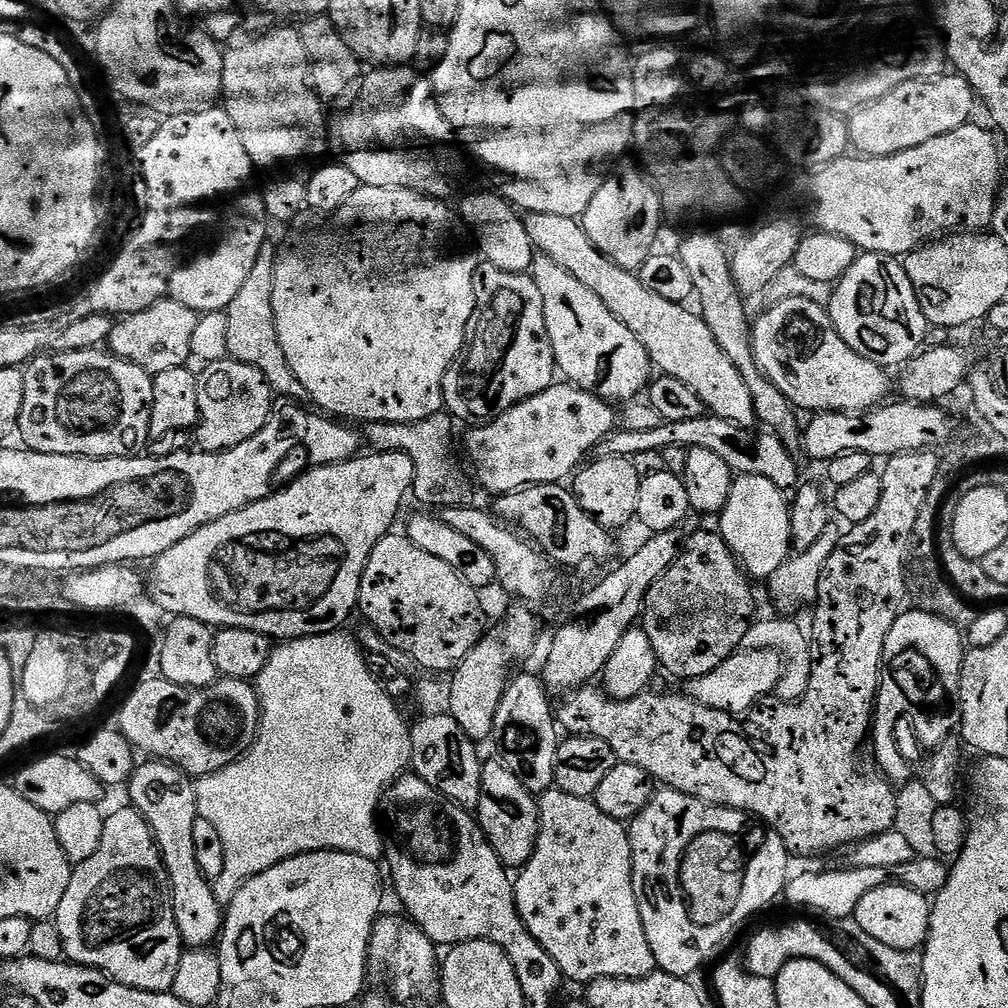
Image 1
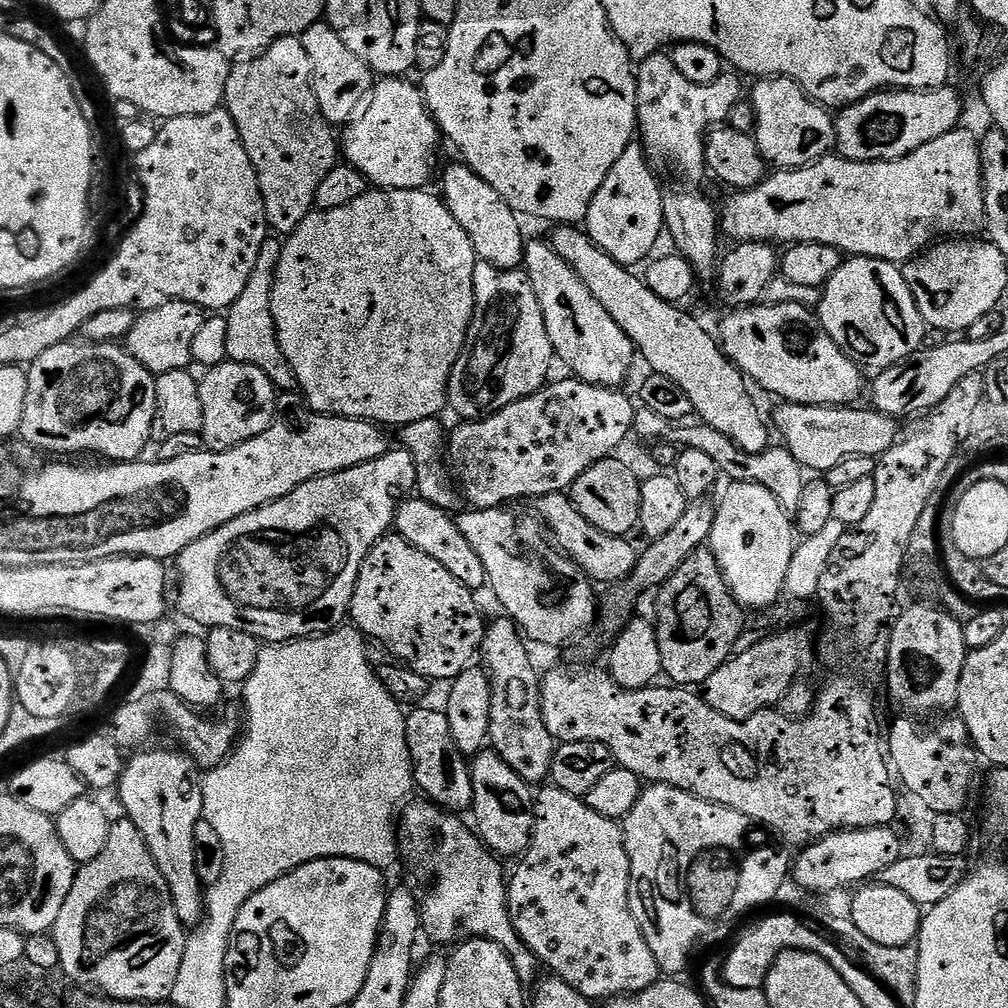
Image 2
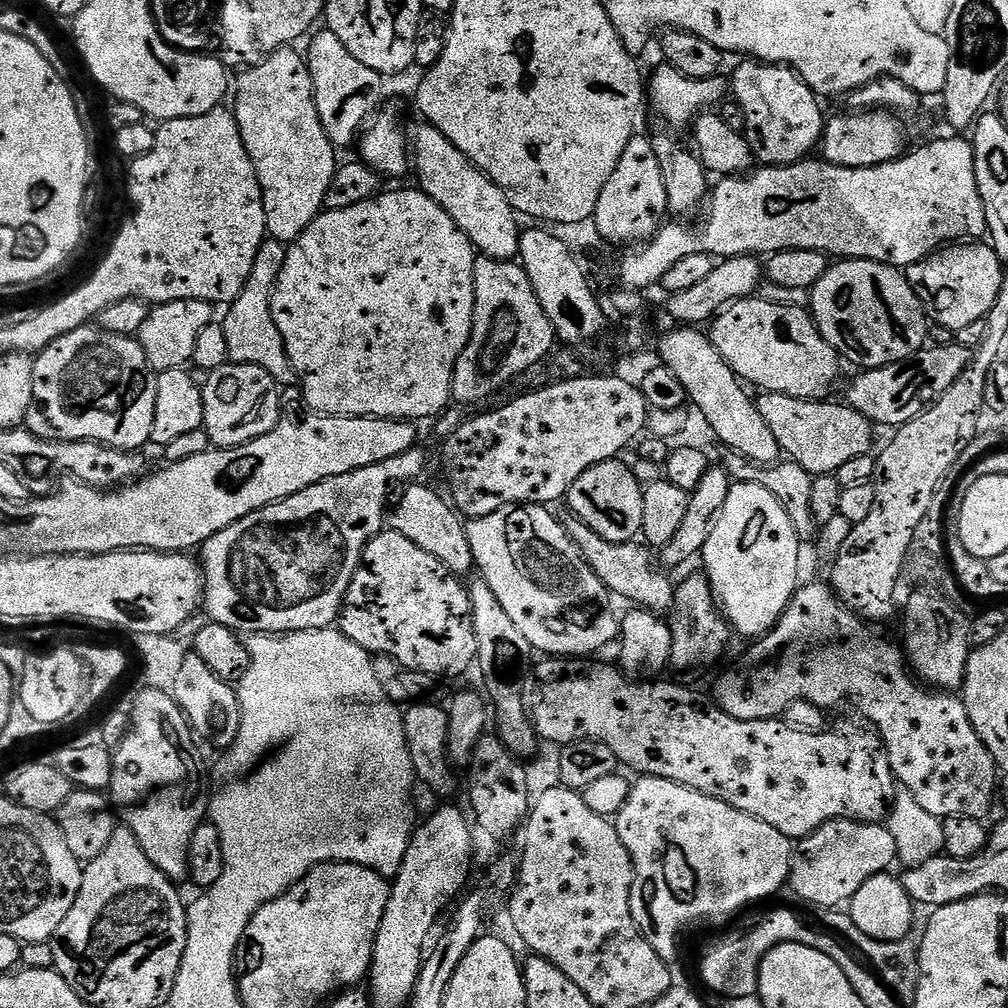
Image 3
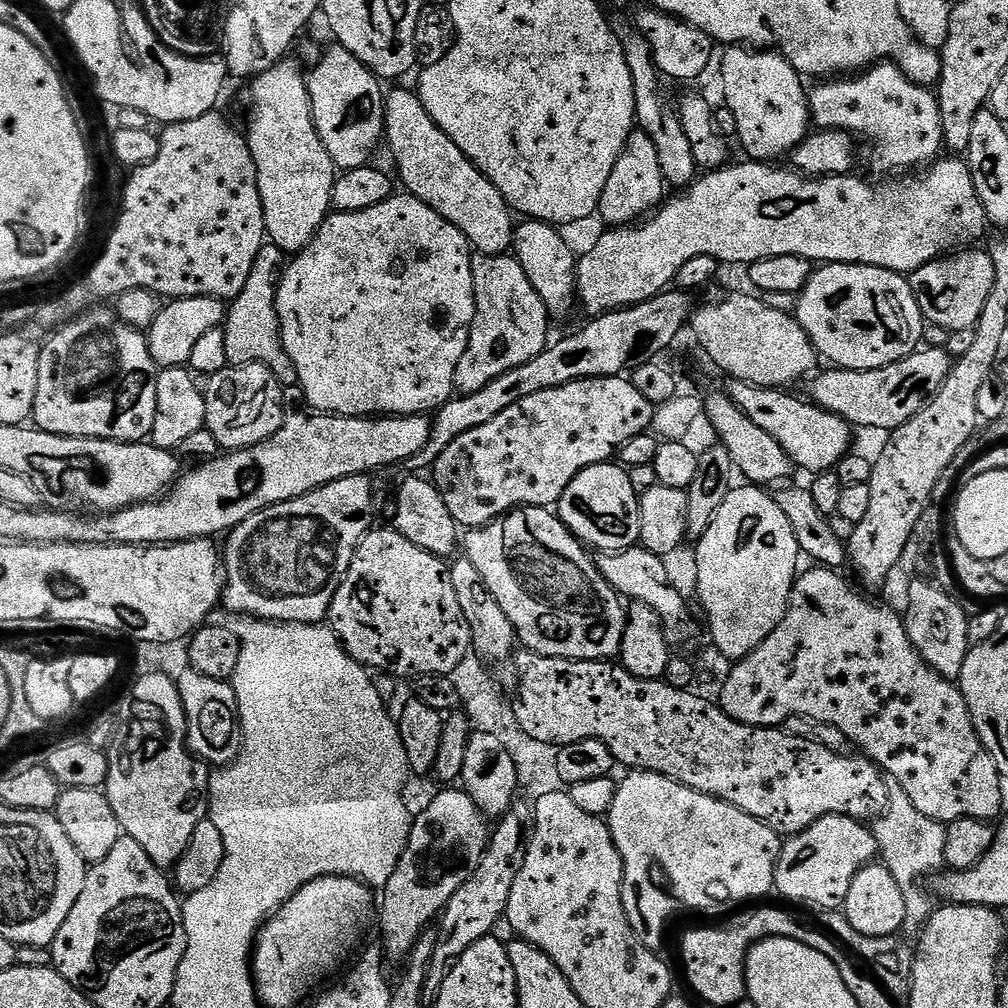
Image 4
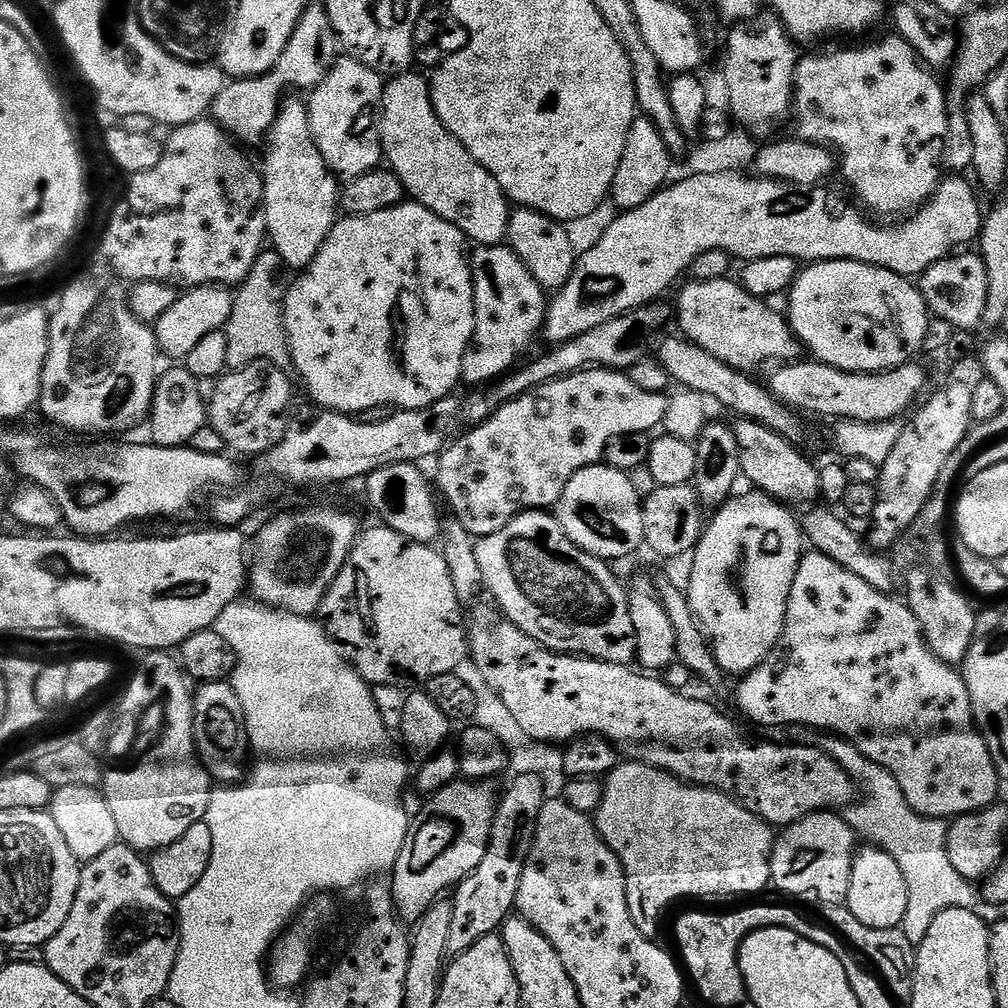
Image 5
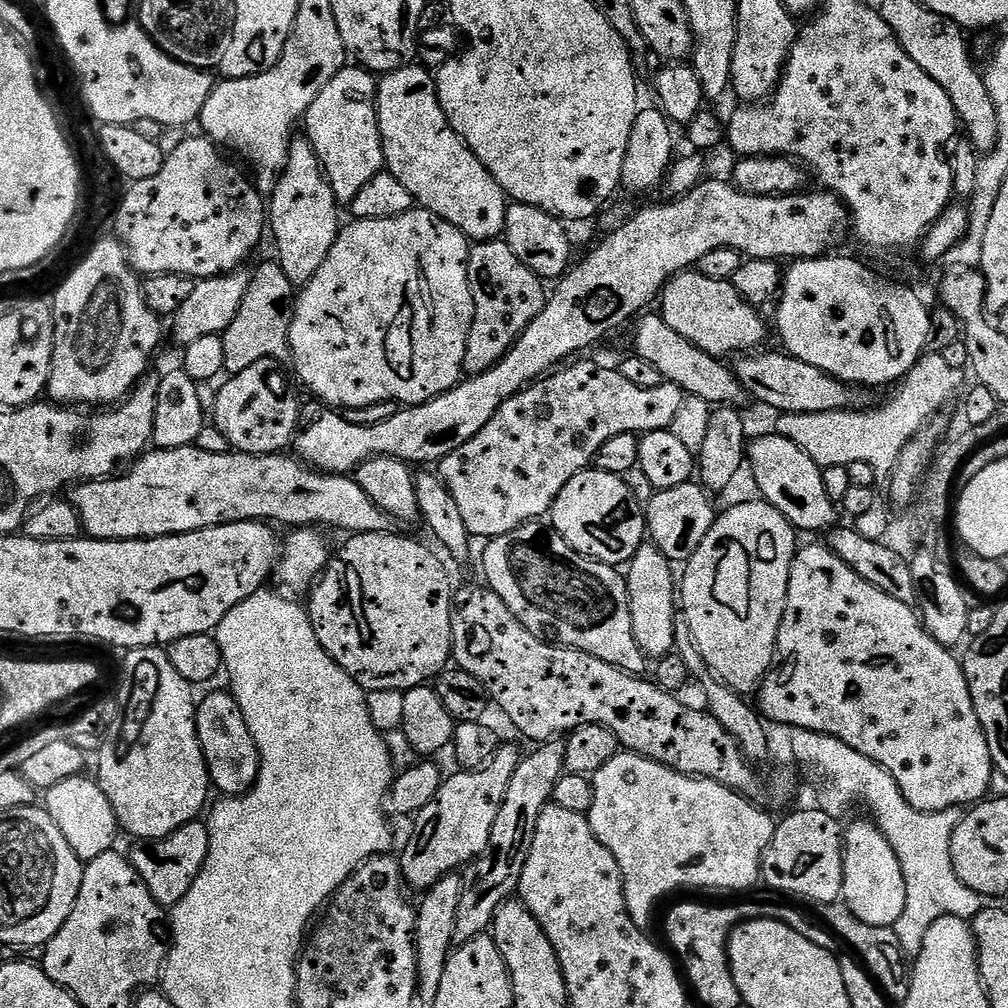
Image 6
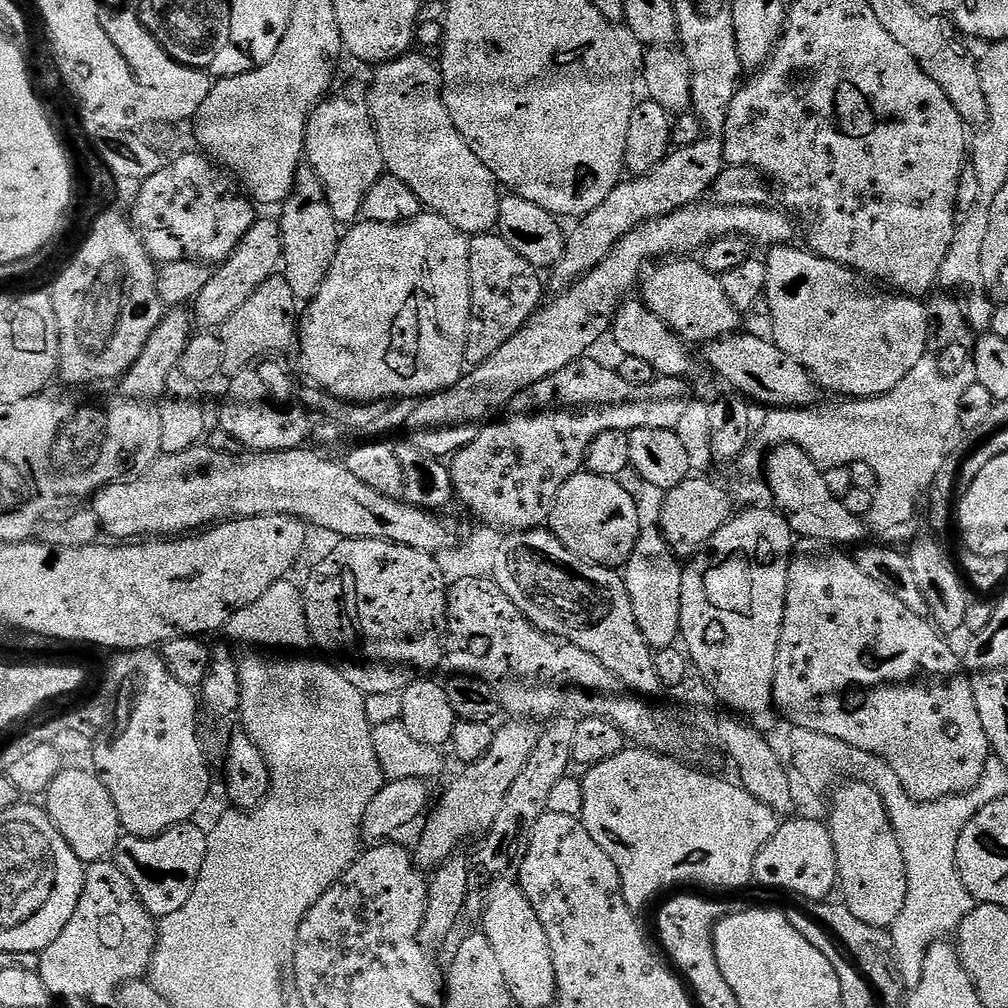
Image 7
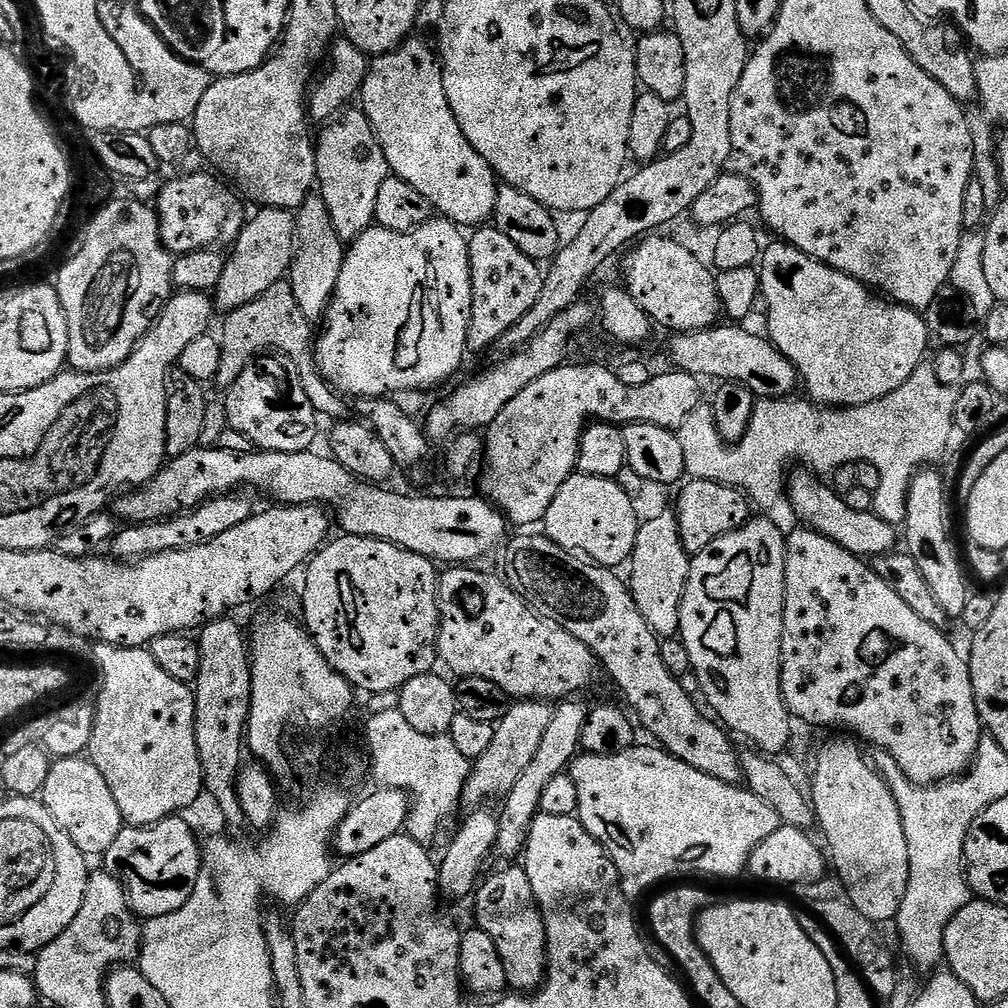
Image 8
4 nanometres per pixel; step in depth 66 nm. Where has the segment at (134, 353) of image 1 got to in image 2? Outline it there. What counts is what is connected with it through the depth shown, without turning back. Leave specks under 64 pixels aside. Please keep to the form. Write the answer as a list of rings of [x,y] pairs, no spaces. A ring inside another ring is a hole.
[[[167,300],[162,306],[140,312],[126,337],[126,351],[153,374],[179,372],[193,363],[194,334],[204,325],[205,309],[190,302]]]

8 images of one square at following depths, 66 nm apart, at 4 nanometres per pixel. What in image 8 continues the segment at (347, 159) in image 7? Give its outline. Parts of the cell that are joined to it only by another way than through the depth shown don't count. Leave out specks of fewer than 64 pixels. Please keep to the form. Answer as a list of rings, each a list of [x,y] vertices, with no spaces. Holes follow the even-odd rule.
[[[348,110],[339,118],[325,123],[320,132],[320,137],[315,137],[316,166],[318,181],[318,194],[326,202],[326,210],[330,210],[330,222],[334,222],[334,230],[340,239],[351,242],[358,239],[367,228],[373,227],[376,215],[374,205],[378,203],[378,189],[382,182],[390,175],[386,154],[378,142],[378,138],[372,129],[372,123],[368,121],[368,115],[363,110]]]

